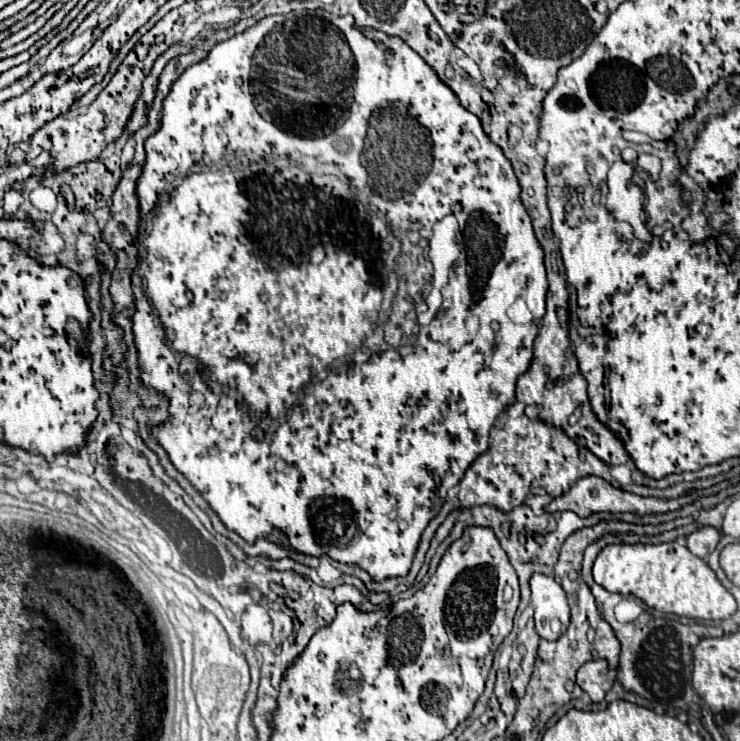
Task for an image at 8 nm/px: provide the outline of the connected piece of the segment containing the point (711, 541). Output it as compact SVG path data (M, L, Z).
M705 525L705 527L699 527L697 531L693 531L689 537L687 537L687 547L691 549L691 553L695 553L697 557L705 559L709 557L709 553L713 553L713 549L717 547L721 539L721 533L711 527L711 525Z

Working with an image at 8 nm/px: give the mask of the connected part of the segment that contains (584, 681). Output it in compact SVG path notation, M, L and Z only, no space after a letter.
M589 659L577 671L577 685L591 697L591 701L603 701L605 693L611 689L609 661L607 659Z

